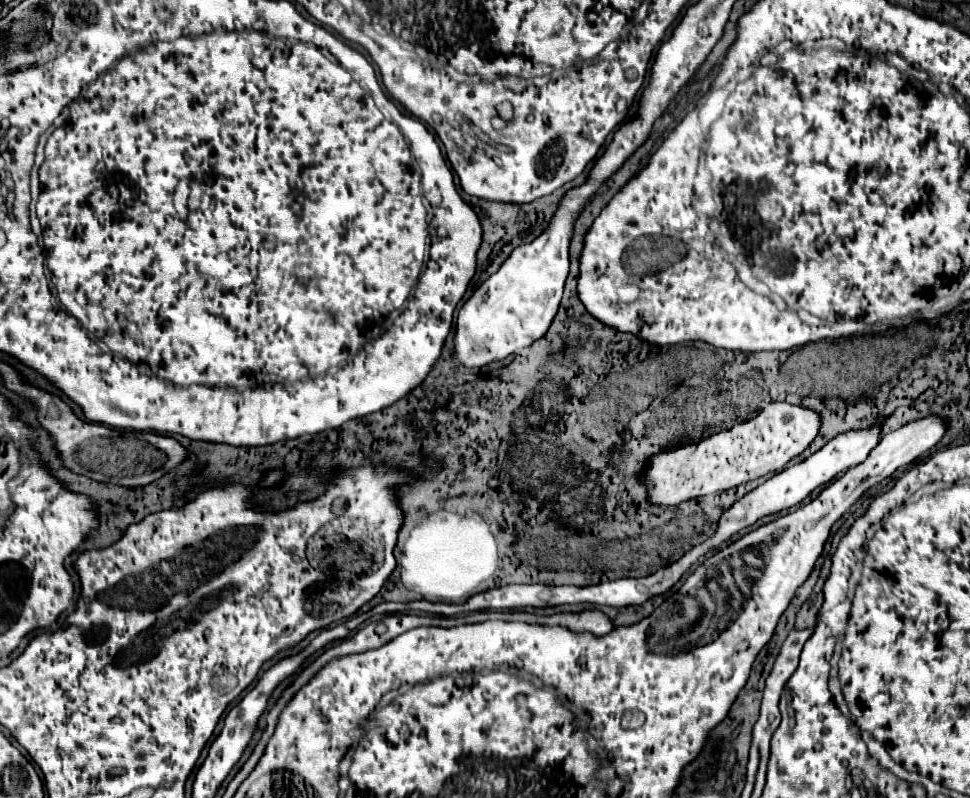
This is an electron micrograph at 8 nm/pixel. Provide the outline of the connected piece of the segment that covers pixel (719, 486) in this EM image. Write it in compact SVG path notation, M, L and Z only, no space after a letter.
M770 402L764 410L760 410L754 418L736 424L730 430L722 430L718 434L708 436L708 440L702 440L698 444L688 444L686 454L652 454L644 468L636 472L636 480L648 488L648 502L656 506L678 506L692 498L710 496L714 492L736 488L744 482L752 482L762 478L764 474L782 470L792 458L800 456L820 434L822 416L812 410L790 402Z

